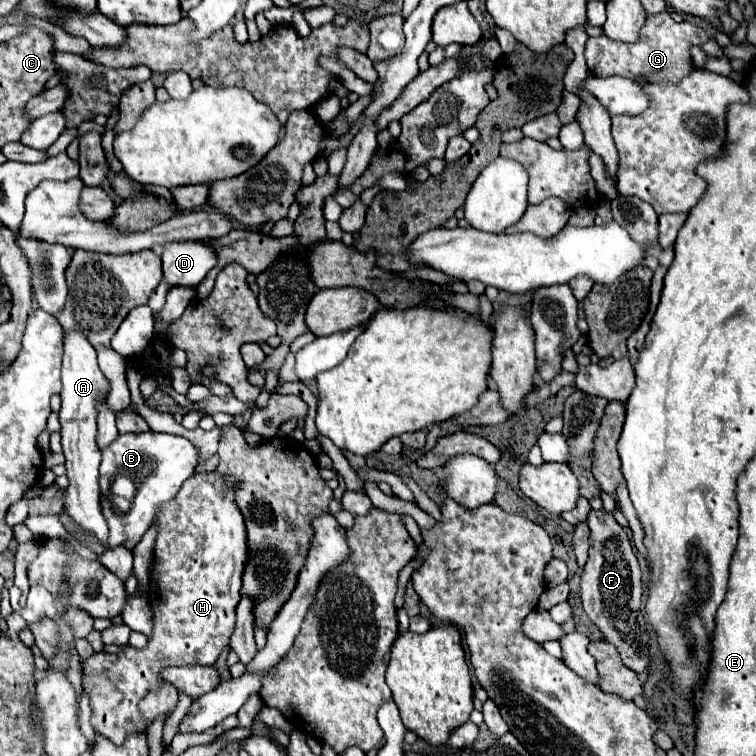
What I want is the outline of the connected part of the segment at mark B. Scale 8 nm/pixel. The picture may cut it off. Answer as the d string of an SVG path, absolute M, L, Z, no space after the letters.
M155 431L119 435L117 441L113 441L113 445L105 449L101 469L99 469L101 511L109 525L107 543L101 543L93 533L83 529L81 525L77 525L75 531L67 529L67 533L97 555L117 545L132 551L132 539L137 539L137 543L141 541L143 533L153 523L159 507L171 501L181 489L183 481L189 479L189 475L193 475L197 459L199 455L197 455L195 445L189 439L179 437L179 435L155 433Z

